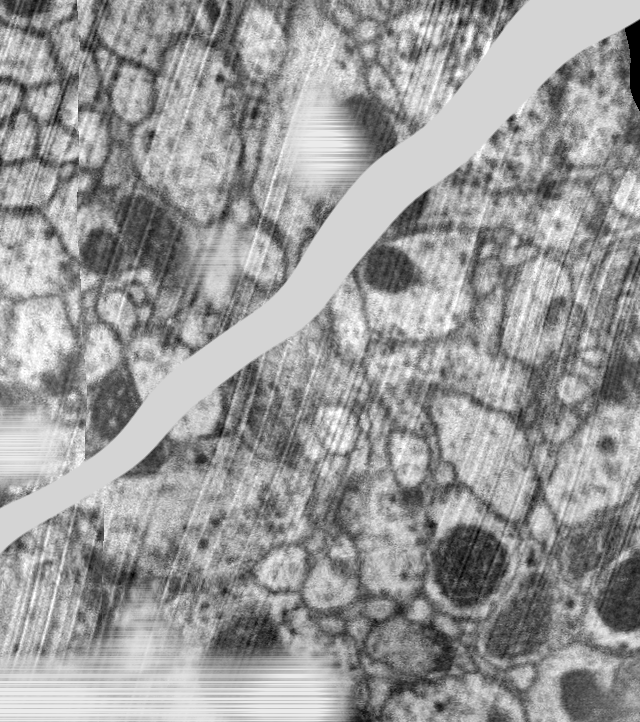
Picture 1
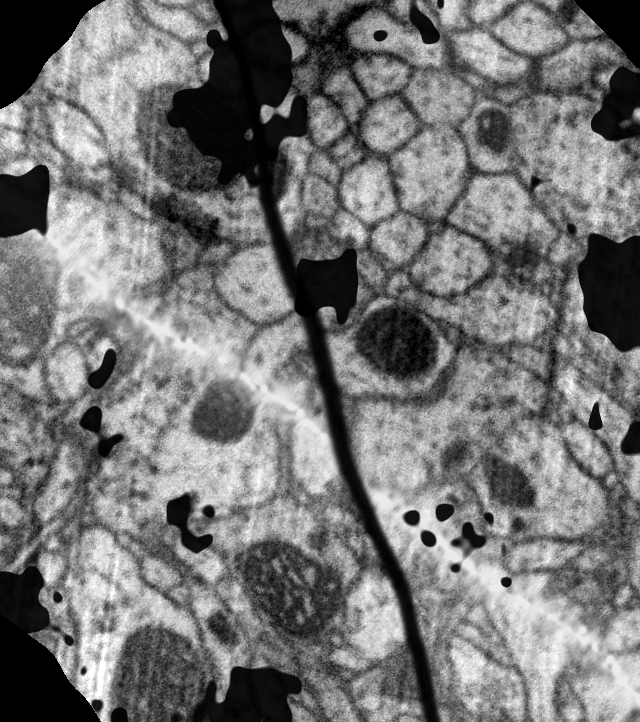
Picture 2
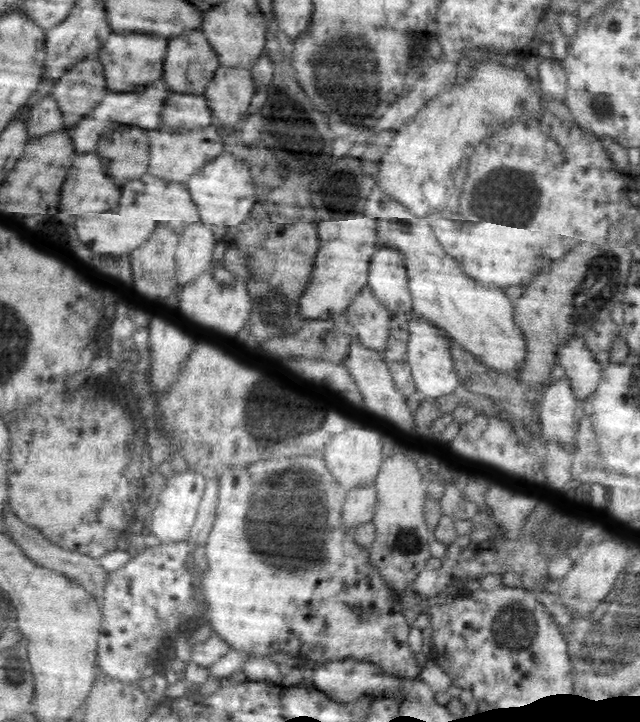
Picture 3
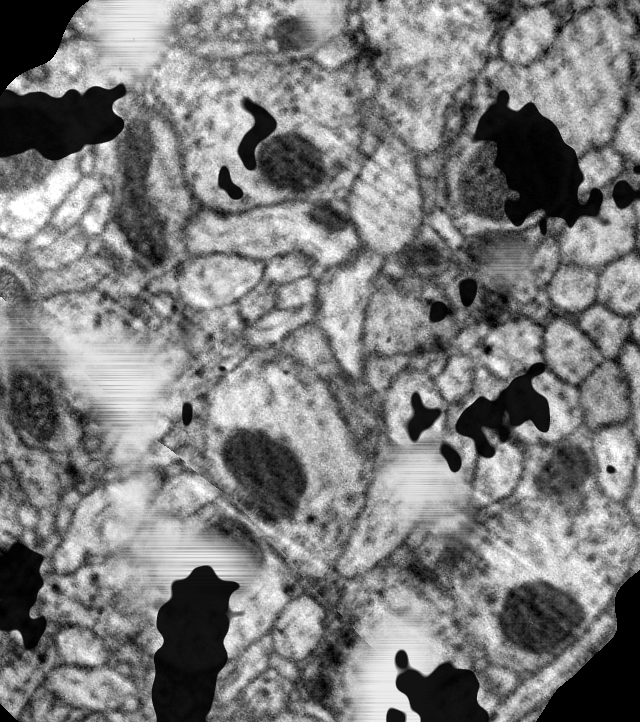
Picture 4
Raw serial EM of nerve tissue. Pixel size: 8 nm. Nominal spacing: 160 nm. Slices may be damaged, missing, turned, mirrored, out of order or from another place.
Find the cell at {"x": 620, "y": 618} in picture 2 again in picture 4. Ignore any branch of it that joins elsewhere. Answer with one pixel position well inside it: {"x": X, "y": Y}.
{"x": 80, "y": 648}

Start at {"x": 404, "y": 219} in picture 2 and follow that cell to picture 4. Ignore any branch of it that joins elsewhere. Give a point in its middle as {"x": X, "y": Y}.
{"x": 455, "y": 383}

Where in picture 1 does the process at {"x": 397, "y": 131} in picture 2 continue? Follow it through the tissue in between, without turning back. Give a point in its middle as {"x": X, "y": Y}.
{"x": 27, "y": 186}

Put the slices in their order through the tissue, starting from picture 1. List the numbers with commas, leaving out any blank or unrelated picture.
1, 3, 4, 2

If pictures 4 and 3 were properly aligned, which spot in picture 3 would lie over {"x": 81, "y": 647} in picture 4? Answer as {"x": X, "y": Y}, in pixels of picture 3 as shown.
{"x": 327, "y": 670}

